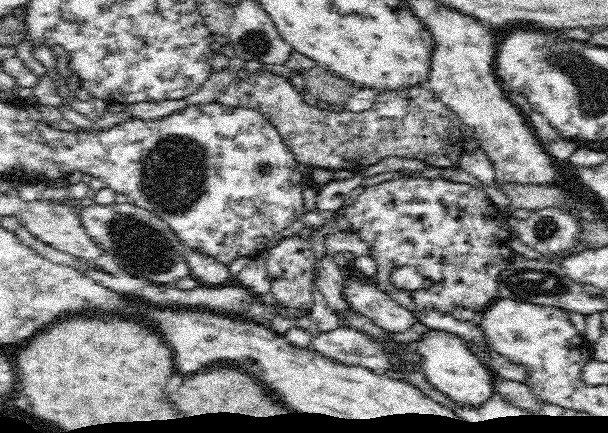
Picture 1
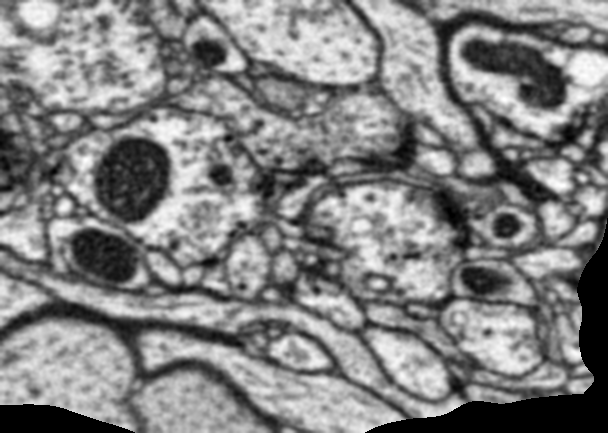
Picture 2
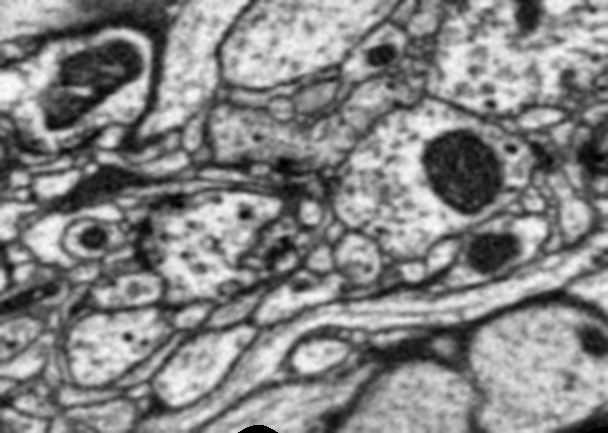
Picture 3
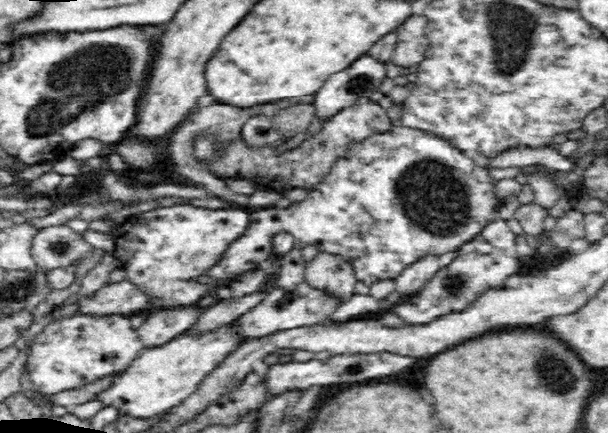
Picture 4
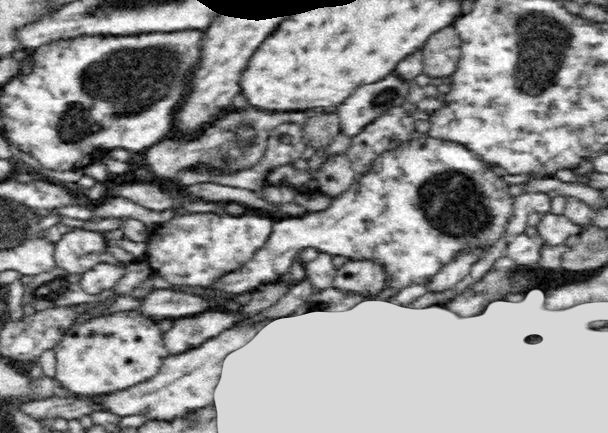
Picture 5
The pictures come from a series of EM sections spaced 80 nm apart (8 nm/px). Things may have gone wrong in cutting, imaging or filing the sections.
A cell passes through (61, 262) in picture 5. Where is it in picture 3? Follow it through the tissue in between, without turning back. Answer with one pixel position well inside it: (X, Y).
(87, 240)

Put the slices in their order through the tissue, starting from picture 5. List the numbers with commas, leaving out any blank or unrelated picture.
5, 4, 3, 2, 1

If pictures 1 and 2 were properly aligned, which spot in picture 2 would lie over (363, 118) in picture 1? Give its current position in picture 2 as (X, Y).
(316, 122)

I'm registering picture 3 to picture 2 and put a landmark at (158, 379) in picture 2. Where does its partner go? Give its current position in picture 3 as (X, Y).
(452, 377)

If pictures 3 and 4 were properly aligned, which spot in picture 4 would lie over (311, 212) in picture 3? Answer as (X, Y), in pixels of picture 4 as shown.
(285, 235)

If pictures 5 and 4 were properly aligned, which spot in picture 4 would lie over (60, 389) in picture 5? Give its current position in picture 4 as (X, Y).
(33, 382)

